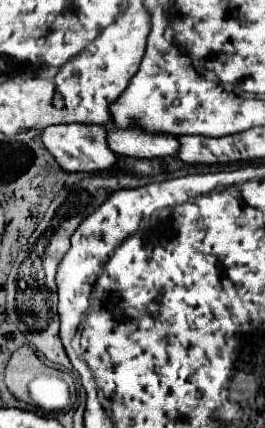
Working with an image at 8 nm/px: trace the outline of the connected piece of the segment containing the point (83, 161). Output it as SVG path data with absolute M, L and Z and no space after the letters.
M70 123L70 125L50 125L42 133L42 143L46 149L54 155L54 159L60 163L64 171L104 171L110 169L116 163L116 155L108 149L106 145L106 129L98 125L80 125L80 123Z

